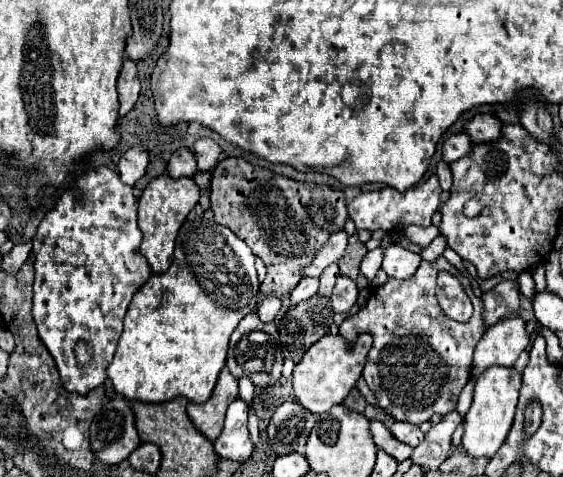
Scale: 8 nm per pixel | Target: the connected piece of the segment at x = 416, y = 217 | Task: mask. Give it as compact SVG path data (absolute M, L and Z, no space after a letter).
M437 175L429 177L425 183L401 193L393 187L385 187L383 191L373 191L373 193L363 193L355 197L347 209L349 217L355 221L357 229L385 229L385 231L403 231L409 225L419 225L419 227L429 227L431 225L431 215L439 209L439 195L441 195L441 185Z

